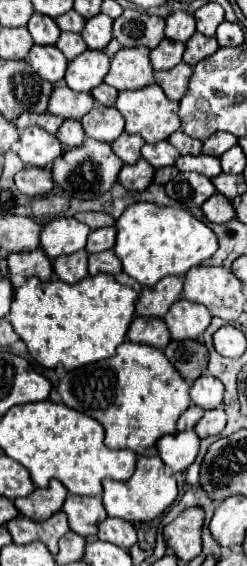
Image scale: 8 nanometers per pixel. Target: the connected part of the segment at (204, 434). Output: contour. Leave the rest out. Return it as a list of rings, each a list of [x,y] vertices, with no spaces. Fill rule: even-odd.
[[[216,408],[216,410],[204,412],[204,416],[194,426],[194,432],[198,434],[198,438],[208,438],[208,436],[220,434],[224,426],[226,426],[226,412],[224,408]]]

